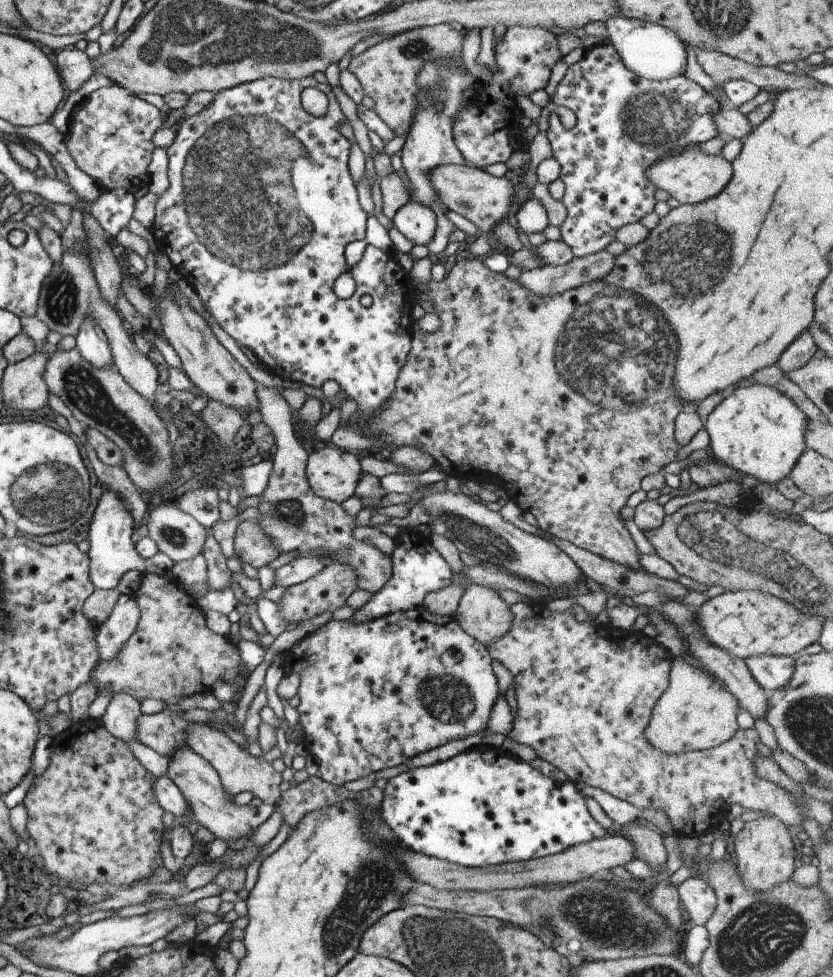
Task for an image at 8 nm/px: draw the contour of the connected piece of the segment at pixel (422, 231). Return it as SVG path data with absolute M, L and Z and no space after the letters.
M409 201L394 216L393 226L414 245L428 245L434 238L436 214L430 207Z

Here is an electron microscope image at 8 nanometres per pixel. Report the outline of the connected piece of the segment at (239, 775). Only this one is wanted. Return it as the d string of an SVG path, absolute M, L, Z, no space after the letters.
M189 722L187 746L216 770L223 788L233 799L239 793L250 792L265 804L276 806L279 802L281 798L280 784L283 779L281 774L266 762L264 756L255 758L244 747L232 742L224 732L213 730L206 723Z

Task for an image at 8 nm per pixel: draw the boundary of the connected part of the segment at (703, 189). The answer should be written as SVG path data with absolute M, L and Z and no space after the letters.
M691 144L679 153L667 155L645 171L646 179L656 188L664 190L680 205L696 205L718 195L733 179L731 163L721 154L710 156L698 144Z

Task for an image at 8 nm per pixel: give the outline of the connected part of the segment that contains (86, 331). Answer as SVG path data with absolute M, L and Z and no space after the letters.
M86 317L75 335L75 347L80 355L94 367L114 365L106 334L90 318Z

